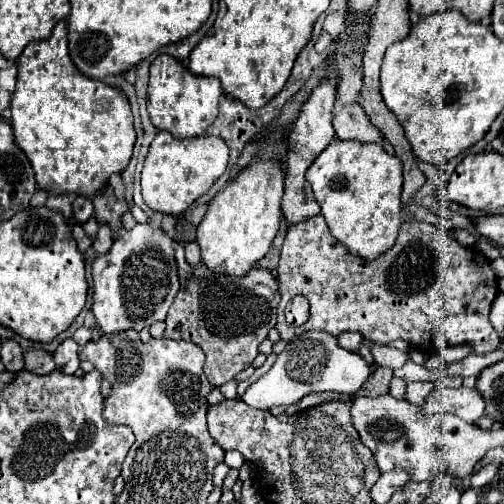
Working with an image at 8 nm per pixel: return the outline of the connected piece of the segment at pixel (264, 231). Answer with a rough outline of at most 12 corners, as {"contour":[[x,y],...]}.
{"contour":[[245,166],[197,226],[207,268],[245,274],[279,230],[285,170]]}

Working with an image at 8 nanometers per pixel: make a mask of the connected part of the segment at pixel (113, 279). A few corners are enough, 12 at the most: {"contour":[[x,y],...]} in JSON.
{"contour":[[121,226],[93,262],[103,334],[165,320],[181,288],[173,240]]}

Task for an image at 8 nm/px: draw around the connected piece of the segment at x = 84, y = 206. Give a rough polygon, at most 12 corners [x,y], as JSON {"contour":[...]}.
{"contour":[[87,196],[73,200],[73,216],[77,222],[89,220],[93,204]]}

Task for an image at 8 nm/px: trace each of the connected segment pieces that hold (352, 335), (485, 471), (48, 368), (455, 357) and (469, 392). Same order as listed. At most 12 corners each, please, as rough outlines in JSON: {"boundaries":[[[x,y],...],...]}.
{"boundaries":[[[359,332],[337,336],[341,348],[357,350],[363,336]],[[495,464],[481,468],[471,478],[473,488],[481,488],[497,474]],[[45,350],[25,352],[25,370],[51,374],[53,356]],[[461,346],[439,350],[437,356],[445,362],[459,362],[467,354],[459,352]],[[437,388],[425,414],[449,412],[465,422],[485,414],[477,388]]]}

